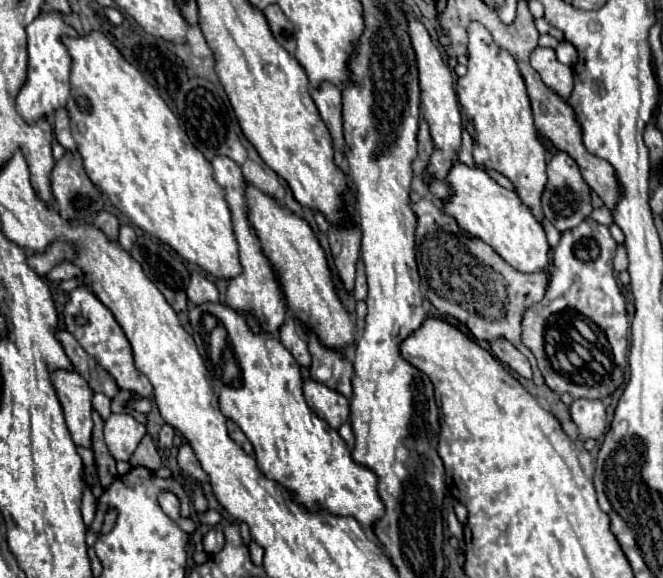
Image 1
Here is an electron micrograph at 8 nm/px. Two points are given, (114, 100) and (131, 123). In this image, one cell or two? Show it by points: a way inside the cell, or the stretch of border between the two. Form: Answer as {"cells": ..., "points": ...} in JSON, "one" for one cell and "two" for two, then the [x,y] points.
{"cells":"one","points":[[118,112]]}

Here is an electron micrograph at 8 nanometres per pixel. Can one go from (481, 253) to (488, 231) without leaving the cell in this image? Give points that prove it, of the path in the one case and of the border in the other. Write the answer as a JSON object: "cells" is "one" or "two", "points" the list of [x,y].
{"cells":"two","points":[[440,204],[446,214],[456,219],[460,228],[463,228],[472,236],[480,238],[488,246],[491,246],[518,272],[536,273],[550,269]]}

